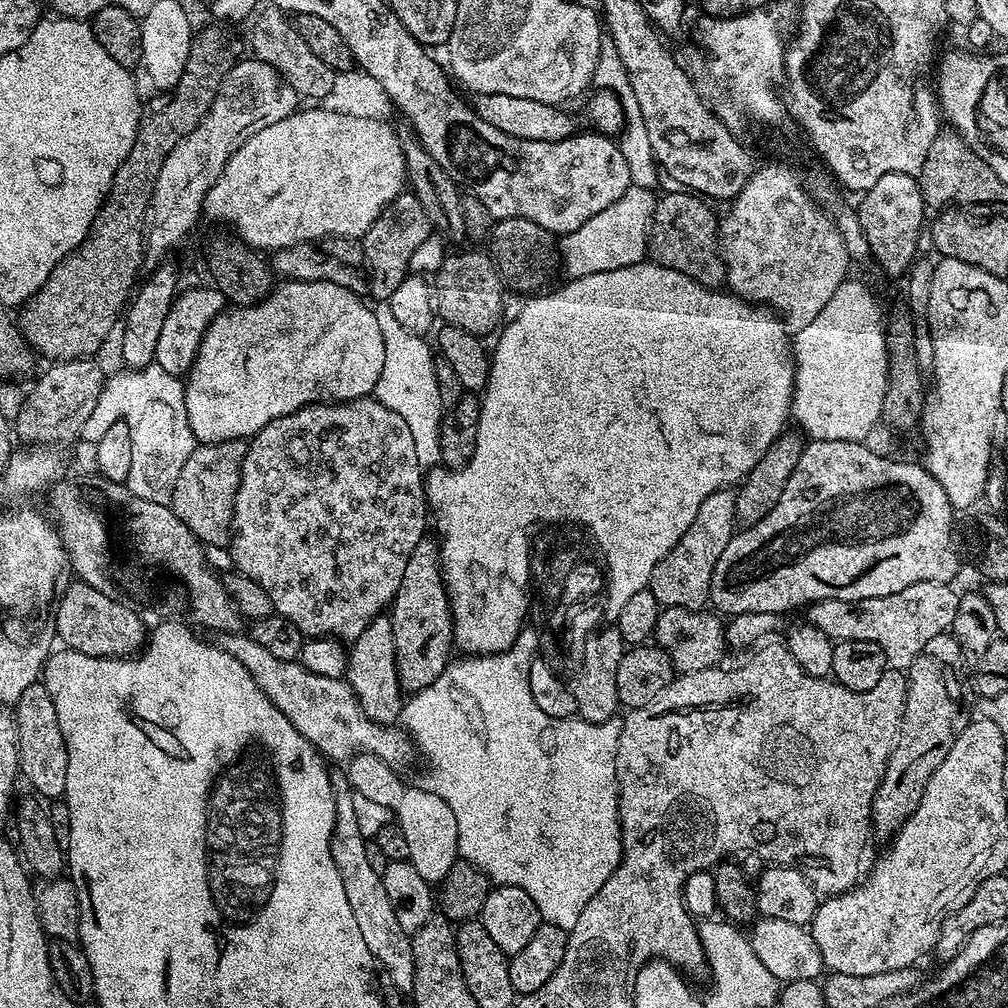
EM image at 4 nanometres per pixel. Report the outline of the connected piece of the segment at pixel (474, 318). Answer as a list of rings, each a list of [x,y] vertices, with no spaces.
[[[464,252],[461,256],[445,255],[441,268],[434,273],[434,312],[439,319],[441,316],[444,324],[453,324],[484,338],[492,327],[495,329],[501,323],[506,288],[491,256],[480,252]]]

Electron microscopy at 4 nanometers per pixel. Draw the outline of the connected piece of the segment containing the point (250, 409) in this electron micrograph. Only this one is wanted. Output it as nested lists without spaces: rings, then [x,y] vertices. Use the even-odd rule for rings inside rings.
[[[295,278],[284,282],[284,285],[273,287],[271,292],[260,303],[248,307],[233,307],[230,311],[221,311],[220,315],[209,324],[200,339],[200,348],[192,359],[192,367],[186,373],[184,384],[184,401],[186,414],[190,418],[190,430],[197,441],[202,444],[217,444],[223,440],[238,440],[251,438],[260,428],[264,428],[274,418],[290,414],[308,404],[317,402],[339,402],[341,400],[359,400],[361,396],[372,396],[376,391],[376,383],[382,374],[382,366],[386,362],[386,350],[382,342],[382,330],[377,313],[372,313],[358,297],[352,293],[351,287],[334,284],[327,279],[297,280]]]

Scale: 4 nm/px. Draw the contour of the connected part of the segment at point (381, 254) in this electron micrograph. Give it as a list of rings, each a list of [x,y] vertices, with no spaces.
[[[401,194],[384,209],[362,237],[364,260],[372,275],[372,288],[381,298],[387,297],[409,275],[409,262],[414,250],[430,235],[426,210],[412,194]]]

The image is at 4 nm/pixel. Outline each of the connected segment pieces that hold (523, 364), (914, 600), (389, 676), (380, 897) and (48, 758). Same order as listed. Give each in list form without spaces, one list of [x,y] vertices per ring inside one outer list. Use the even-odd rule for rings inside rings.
[[[655,262],[577,276],[567,282],[569,284],[545,296],[528,298],[533,300],[526,301],[520,313],[499,329],[496,349],[493,347],[490,352],[488,384],[480,402],[476,449],[458,469],[433,467],[424,482],[430,516],[433,521],[436,519],[436,528],[440,531],[440,566],[448,590],[448,607],[452,609],[454,644],[464,654],[503,654],[521,635],[520,623],[530,612],[530,597],[524,592],[524,572],[528,572],[528,568],[524,568],[524,532],[528,532],[532,520],[560,520],[560,516],[572,516],[572,520],[584,520],[584,524],[596,528],[596,536],[600,536],[600,544],[604,544],[604,552],[608,552],[608,564],[612,564],[612,600],[616,600],[616,613],[620,615],[634,594],[647,589],[654,566],[662,562],[690,522],[694,522],[698,506],[702,506],[710,494],[739,485],[762,454],[770,450],[777,436],[785,431],[787,424],[784,423],[790,420],[794,375],[790,340],[784,325],[763,307],[753,306],[727,291],[711,292],[701,281]]]
[[[922,581],[908,586],[894,594],[885,597],[866,598],[852,603],[850,601],[817,600],[807,609],[807,623],[822,629],[833,641],[837,640],[865,640],[882,646],[888,659],[888,668],[892,670],[906,670],[914,662],[914,658],[924,650],[930,638],[945,635],[951,629],[955,612],[958,610],[960,596],[955,592],[951,583],[939,584],[934,581]]]
[[[381,614],[362,630],[359,638],[351,641],[348,652],[348,667],[346,679],[352,692],[358,698],[360,709],[372,720],[381,723],[391,723],[402,712],[402,689],[396,655],[394,654],[394,634],[392,621],[387,615]]]
[[[333,775],[332,787],[336,798],[336,821],[332,827],[332,857],[334,866],[338,866],[338,878],[342,878],[346,898],[350,902],[350,911],[354,913],[354,922],[358,922],[358,931],[362,934],[373,961],[379,967],[380,964],[384,967],[384,972],[392,979],[393,986],[404,994],[411,993],[414,986],[414,958],[409,933],[404,932],[402,926],[398,926],[394,906],[386,894],[386,886],[382,886],[380,873],[373,870],[366,858],[366,839],[358,830],[353,791],[347,775]]]
[[[43,682],[31,684],[26,686],[26,690],[22,690],[22,698],[18,698],[14,706],[14,719],[16,722],[16,763],[19,775],[25,776],[41,792],[39,793],[41,797],[63,797],[66,786],[66,762],[68,761],[66,742],[62,738],[62,730],[58,722],[58,714],[54,710],[54,702],[50,698],[50,690],[46,690]]]

